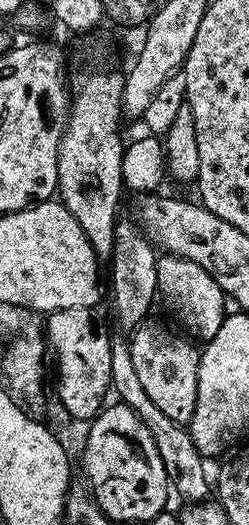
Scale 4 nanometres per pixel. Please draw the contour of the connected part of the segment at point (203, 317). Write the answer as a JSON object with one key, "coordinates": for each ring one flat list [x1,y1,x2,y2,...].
{"coordinates":[[160,255,157,264,158,295,171,305,174,316,186,328,185,332,194,339,201,338,203,342,213,339,227,316,227,296,219,288,213,274,194,261,173,255]]}

